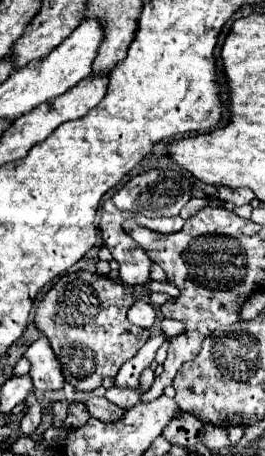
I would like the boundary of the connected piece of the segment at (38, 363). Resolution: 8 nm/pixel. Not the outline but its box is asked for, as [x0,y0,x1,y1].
[24,337,64,391]

